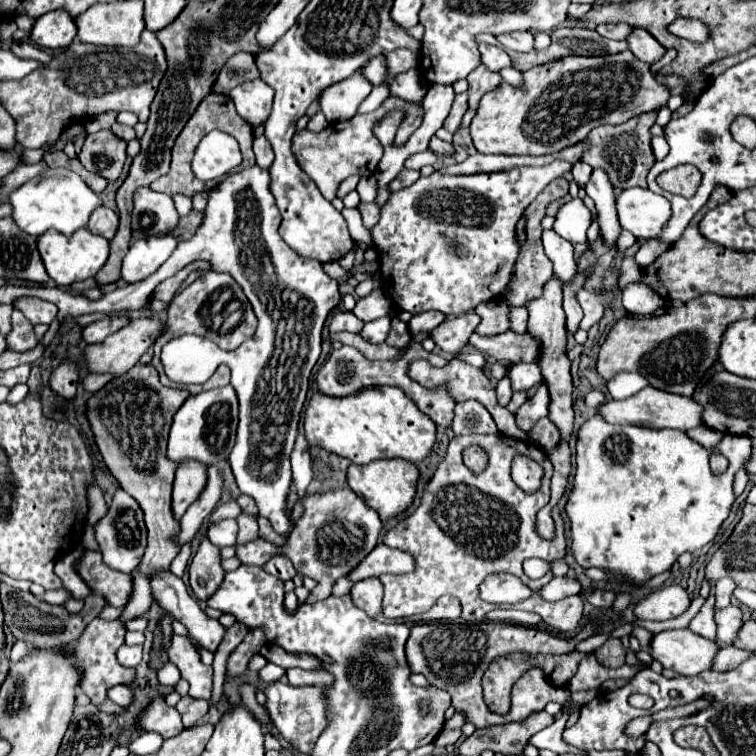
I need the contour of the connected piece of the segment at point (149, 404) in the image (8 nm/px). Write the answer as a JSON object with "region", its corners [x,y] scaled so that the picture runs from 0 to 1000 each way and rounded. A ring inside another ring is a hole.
{"region":[[[181,480],[165,496],[149,499],[134,517],[123,520],[115,528],[115,554],[126,578],[126,589],[147,623],[147,628],[157,636],[157,642],[181,660],[189,671],[192,692],[197,700],[194,726],[184,745],[184,750],[173,758],[176,782],[171,787],[157,821],[171,821],[179,816],[194,813],[202,792],[200,784],[200,763],[208,755],[224,755],[226,742],[239,729],[239,721],[231,716],[237,708],[237,692],[226,681],[226,644],[231,631],[231,612],[221,607],[221,575],[229,560],[231,544],[245,533],[250,517],[218,512],[210,504],[210,496],[202,483]]]}

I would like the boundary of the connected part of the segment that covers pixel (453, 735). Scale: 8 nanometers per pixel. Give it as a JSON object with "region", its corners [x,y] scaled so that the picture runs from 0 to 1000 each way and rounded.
{"region":[[[607,964],[594,967],[594,970],[583,970],[583,972],[575,978],[575,985],[586,991],[586,988],[591,988],[591,985],[599,985],[607,975],[610,975],[610,967],[607,967]]]}

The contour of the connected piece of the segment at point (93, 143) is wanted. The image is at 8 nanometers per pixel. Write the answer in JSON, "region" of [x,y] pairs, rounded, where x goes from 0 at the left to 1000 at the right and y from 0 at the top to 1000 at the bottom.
{"region":[[[128,173],[112,181],[104,213],[112,224],[144,239],[152,239],[163,226],[163,216],[168,208],[165,194],[168,189],[163,189],[163,184],[152,181],[147,173]]]}

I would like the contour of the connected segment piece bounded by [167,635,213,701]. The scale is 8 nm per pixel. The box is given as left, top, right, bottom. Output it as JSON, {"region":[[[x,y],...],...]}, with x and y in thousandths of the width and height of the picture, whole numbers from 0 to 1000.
{"region":[[[226,840],[226,853],[221,858],[224,872],[237,882],[239,896],[250,901],[250,922],[279,925],[282,911],[282,882],[274,882],[263,872],[263,861],[250,843]]]}

